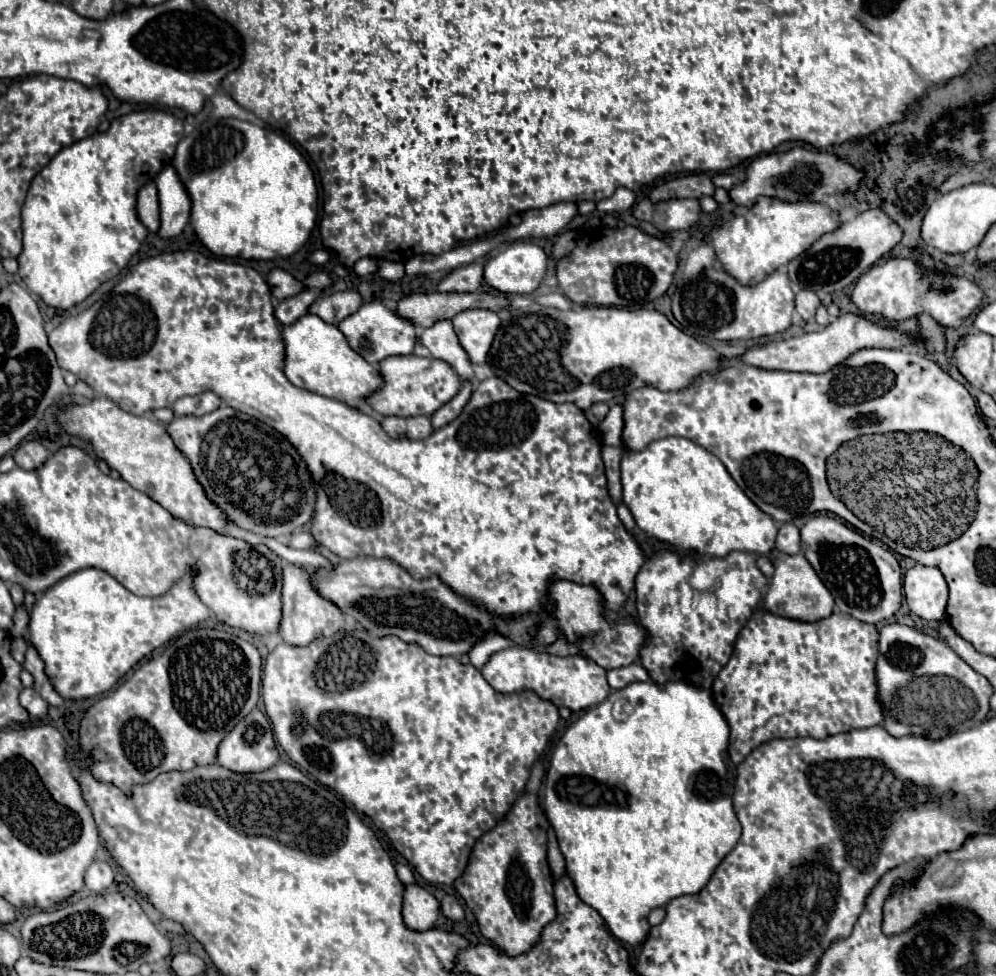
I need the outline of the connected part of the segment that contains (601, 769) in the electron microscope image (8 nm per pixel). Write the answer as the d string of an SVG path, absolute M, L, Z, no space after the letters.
M653 680L631 682L625 688L617 690L613 696L609 696L599 706L587 710L561 736L561 740L551 756L551 768L547 772L545 790L543 790L545 792L543 808L545 808L545 814L551 822L551 826L555 828L559 848L567 862L567 874L575 882L579 898L585 904L593 906L603 916L609 930L613 932L615 938L619 938L619 942L631 944L631 946L641 944L649 934L649 922L647 922L649 910L659 908L677 896L697 894L709 882L713 870L719 866L719 862L725 858L725 854L729 854L729 850L733 850L733 846L737 844L737 840L741 836L741 824L739 824L739 820L733 812L733 804L731 804L733 784L729 780L727 764L725 764L727 744L729 744L729 724L725 722L725 716L721 714L721 710L717 710L709 690L693 686L693 684L685 684L685 682L657 684Z

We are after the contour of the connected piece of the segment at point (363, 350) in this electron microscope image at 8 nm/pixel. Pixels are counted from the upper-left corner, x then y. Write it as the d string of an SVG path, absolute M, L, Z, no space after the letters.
M365 302L355 314L339 322L339 330L345 334L349 346L361 354L369 364L377 364L387 356L411 354L415 346L415 324L399 316L395 310L387 308L381 302Z

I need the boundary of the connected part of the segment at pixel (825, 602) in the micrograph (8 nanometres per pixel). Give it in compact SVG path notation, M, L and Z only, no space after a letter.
M785 554L779 560L775 560L775 572L771 576L767 594L761 600L761 608L765 612L791 620L819 622L821 618L829 618L835 612L835 602L803 554L793 554L793 556Z

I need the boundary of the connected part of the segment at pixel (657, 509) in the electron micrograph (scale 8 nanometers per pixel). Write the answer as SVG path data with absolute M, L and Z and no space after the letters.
M669 436L663 440L651 442L645 450L633 452L623 450L621 456L621 484L623 484L623 502L631 510L637 526L655 540L671 544L679 552L693 552L703 556L725 556L733 550L745 550L755 554L767 554L775 546L777 524L765 512L761 512L737 486L723 462L707 452L703 446Z

